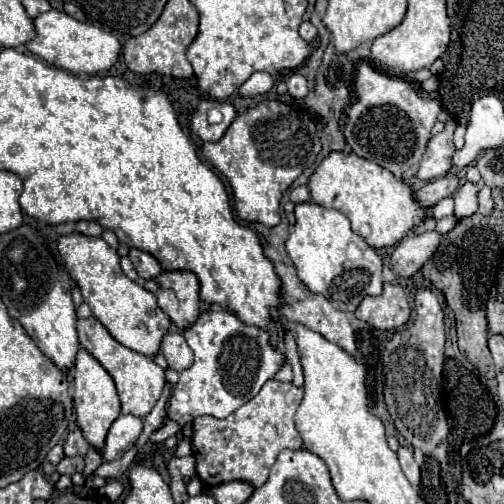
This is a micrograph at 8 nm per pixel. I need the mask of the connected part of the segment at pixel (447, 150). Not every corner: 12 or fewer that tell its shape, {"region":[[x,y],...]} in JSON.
{"region":[[456,122],[432,136],[418,178],[446,176],[456,152]]}

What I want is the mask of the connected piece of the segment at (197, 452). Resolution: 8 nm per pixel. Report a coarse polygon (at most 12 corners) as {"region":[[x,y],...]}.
{"region":[[268,380],[228,418],[198,416],[204,484],[254,488],[302,448],[302,388]]}

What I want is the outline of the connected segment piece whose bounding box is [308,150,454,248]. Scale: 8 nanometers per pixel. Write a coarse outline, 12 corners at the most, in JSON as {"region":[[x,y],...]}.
{"region":[[330,152],[308,178],[372,248],[398,244],[426,212],[410,186],[354,152]]}

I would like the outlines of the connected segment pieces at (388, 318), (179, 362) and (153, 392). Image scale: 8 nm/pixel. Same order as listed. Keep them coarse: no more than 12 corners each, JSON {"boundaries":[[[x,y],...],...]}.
{"boundaries":[[[398,284],[366,296],[356,318],[378,330],[398,330],[410,306]],[[180,332],[162,338],[168,368],[192,366],[192,350]],[[94,316],[80,346],[114,378],[122,412],[144,418],[166,384],[152,358],[122,346]]]}

